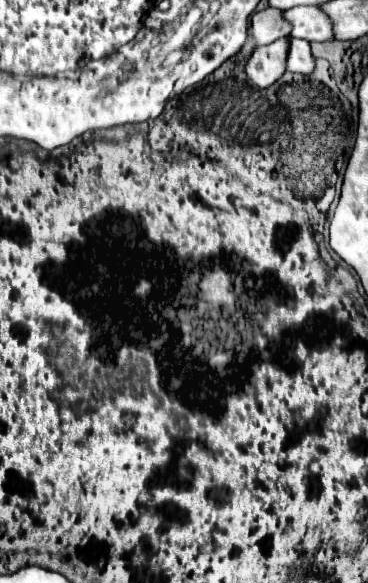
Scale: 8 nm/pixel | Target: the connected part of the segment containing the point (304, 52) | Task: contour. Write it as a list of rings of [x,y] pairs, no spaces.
[[[292,38],[290,54],[288,54],[288,72],[310,74],[316,68],[314,56],[310,52],[310,44],[300,38]]]

